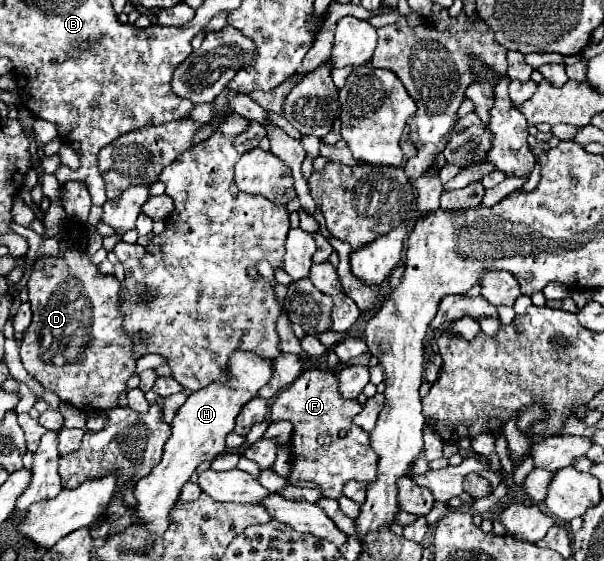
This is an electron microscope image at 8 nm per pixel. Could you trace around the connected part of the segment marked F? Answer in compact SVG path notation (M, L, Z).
M306 369L298 379L278 393L270 407L270 421L292 421L292 447L294 461L290 479L312 481L320 487L324 497L340 497L344 483L350 479L372 483L376 479L378 455L368 443L368 433L354 427L350 419L362 411L356 399L344 399L338 391L338 379L332 371Z

